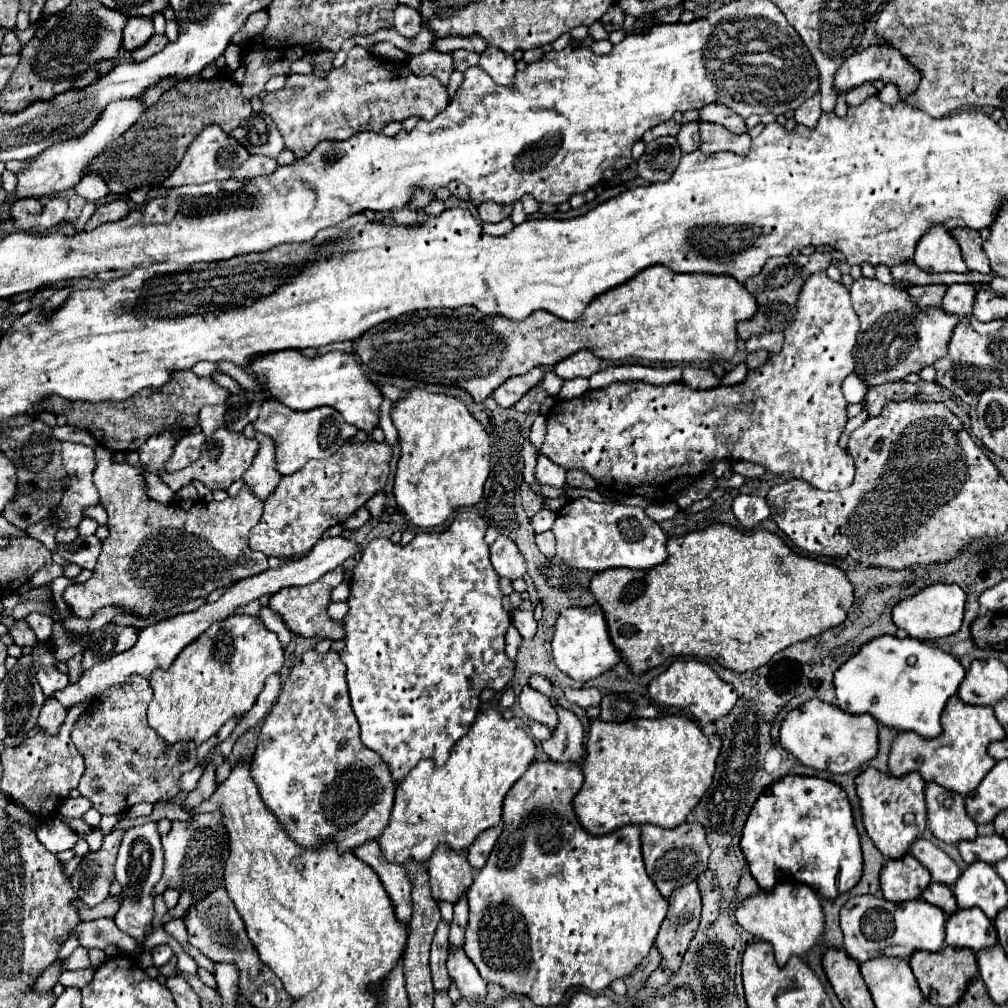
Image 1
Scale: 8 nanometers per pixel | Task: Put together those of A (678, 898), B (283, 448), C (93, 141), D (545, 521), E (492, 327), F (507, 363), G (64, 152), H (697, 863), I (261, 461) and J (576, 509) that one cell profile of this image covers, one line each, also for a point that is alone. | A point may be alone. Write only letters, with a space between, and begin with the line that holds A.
A
B
C G
D
E F
H
I
J

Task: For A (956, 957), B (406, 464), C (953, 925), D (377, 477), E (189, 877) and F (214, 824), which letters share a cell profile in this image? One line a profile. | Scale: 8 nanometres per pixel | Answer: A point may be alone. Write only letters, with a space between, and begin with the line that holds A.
A
B
C
D
E F

